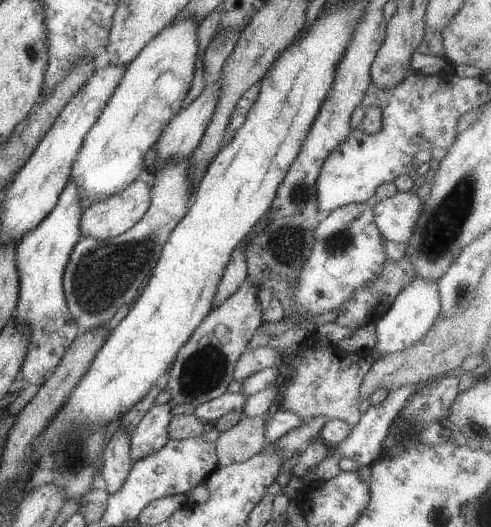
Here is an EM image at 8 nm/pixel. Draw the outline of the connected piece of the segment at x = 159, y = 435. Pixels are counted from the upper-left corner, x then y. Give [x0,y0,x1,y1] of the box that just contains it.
[129,399,174,462]

